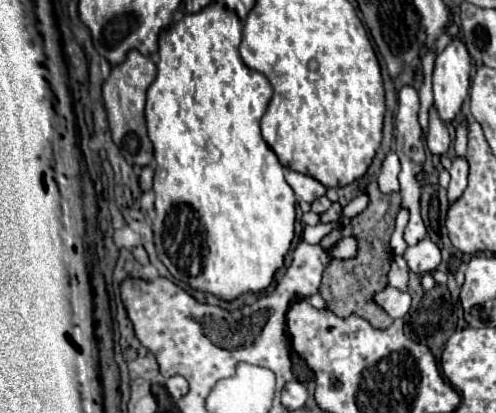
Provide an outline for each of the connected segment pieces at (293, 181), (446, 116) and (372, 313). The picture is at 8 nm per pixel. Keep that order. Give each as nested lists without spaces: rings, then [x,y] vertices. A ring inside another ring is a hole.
[[[286,171],[286,181],[294,189],[294,193],[302,201],[308,201],[308,203],[312,203],[314,199],[318,199],[318,197],[322,197],[326,193],[326,187],[320,181],[316,181],[310,175],[298,173],[298,171]]]
[[[452,41],[434,63],[434,107],[444,123],[452,123],[468,97],[470,55],[462,41]]]
[[[372,181],[364,189],[364,193],[370,197],[368,207],[356,215],[350,225],[338,227],[330,231],[320,245],[336,243],[344,235],[352,235],[358,239],[358,257],[350,261],[332,261],[324,275],[322,275],[322,285],[320,285],[320,295],[326,299],[328,307],[342,319],[350,315],[358,315],[362,319],[368,319],[368,323],[376,329],[386,329],[392,325],[392,319],[384,315],[384,309],[380,309],[376,303],[372,303],[372,295],[376,291],[382,291],[386,283],[386,273],[388,273],[388,263],[392,259],[392,249],[390,249],[390,235],[394,231],[394,221],[396,213],[400,209],[400,195],[398,193],[382,193],[378,189],[378,183]]]

